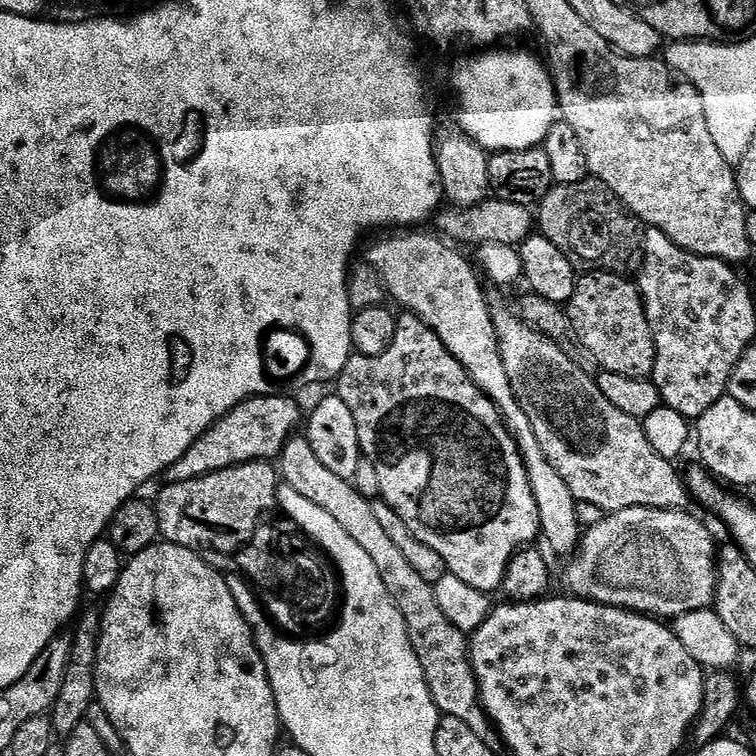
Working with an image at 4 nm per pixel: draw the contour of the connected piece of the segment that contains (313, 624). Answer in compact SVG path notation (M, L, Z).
M278 493L272 496L269 504L261 509L258 517L256 532L242 546L238 546L236 552L231 553L226 570L228 576L239 577L245 591L252 596L252 601L261 612L261 620L268 624L269 631L278 638L290 638L290 636L306 636L306 646L310 645L310 638L318 640L328 630L334 628L334 612L328 608L332 602L332 564L336 562L330 554L328 547L317 536L313 536L308 528L300 524L291 512L288 512L280 501Z

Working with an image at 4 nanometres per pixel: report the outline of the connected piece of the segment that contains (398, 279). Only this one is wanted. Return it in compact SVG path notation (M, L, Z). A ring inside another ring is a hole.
M400 230L395 234L381 235L384 236L381 240L369 246L366 262L382 278L385 293L391 299L393 296L404 307L405 313L421 320L444 343L446 350L458 358L461 366L468 371L468 377L496 403L508 433L520 450L520 458L530 478L530 490L534 494L534 502L538 502L542 540L564 558L571 557L582 535L582 526L576 517L578 501L570 486L566 486L562 474L558 474L558 470L546 458L534 434L534 426L530 426L530 418L526 418L526 410L522 410L510 386L506 366L502 366L492 308L480 285L481 277L473 261L468 261L460 253L463 251L459 247L445 242L439 235L427 236L420 231L424 230Z

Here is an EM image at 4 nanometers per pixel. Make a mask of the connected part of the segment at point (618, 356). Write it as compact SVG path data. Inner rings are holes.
M584 272L576 281L574 294L566 305L566 311L572 329L580 339L580 345L593 361L597 360L605 372L622 374L626 378L646 380L651 377L656 365L656 347L650 330L650 322L646 318L644 299L640 296L639 287L631 284L628 276L618 276L615 272Z

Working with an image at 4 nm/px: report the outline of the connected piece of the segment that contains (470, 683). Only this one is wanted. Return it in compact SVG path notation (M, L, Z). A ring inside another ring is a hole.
M294 434L284 444L278 457L278 476L283 483L298 490L298 494L310 498L314 506L322 506L322 510L331 514L338 526L342 526L342 530L346 530L346 534L350 534L350 538L354 538L354 542L358 542L358 546L362 546L362 550L370 554L374 566L378 566L378 574L382 574L382 582L386 582L386 590L390 590L390 598L394 598L406 622L410 646L414 646L414 654L418 654L418 662L422 662L422 674L426 674L430 698L434 698L440 713L460 718L478 734L482 742L495 745L498 732L484 713L484 705L480 702L478 682L468 657L469 637L458 630L458 626L454 626L454 622L450 622L446 614L442 614L442 606L438 606L436 601L435 587L414 571L414 566L406 562L402 550L398 550L394 541L382 531L372 509L372 500L364 497L353 481L343 480L338 478L338 474L333 474L318 459L318 454L314 454L314 446L310 446L308 437L304 434Z

